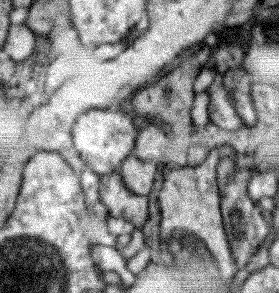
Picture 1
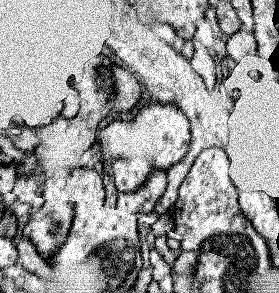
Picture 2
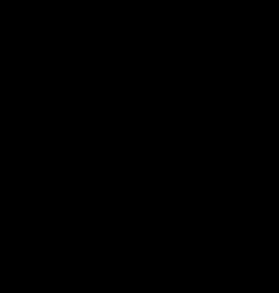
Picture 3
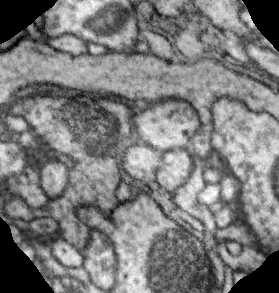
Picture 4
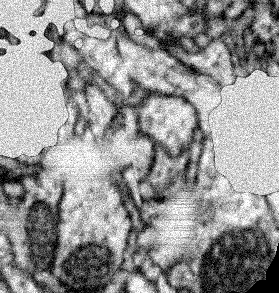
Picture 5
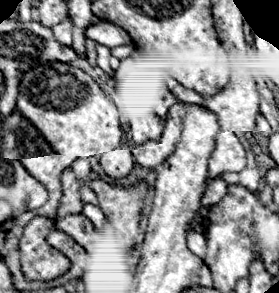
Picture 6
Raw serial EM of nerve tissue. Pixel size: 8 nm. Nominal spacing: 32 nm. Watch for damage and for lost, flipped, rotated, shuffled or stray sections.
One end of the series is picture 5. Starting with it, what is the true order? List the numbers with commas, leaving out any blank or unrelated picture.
5, 6, 1, 2, 4

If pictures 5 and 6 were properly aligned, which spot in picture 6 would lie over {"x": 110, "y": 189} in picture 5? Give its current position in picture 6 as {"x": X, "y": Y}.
{"x": 115, "y": 140}

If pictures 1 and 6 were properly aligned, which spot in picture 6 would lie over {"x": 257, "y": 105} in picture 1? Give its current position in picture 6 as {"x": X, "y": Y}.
{"x": 51, "y": 253}

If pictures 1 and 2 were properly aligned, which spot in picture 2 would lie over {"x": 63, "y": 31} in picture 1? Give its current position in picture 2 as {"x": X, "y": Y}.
{"x": 206, "y": 23}

